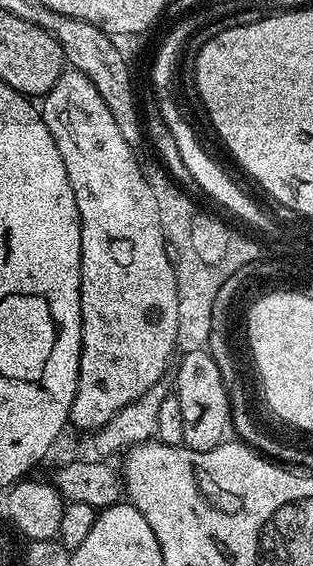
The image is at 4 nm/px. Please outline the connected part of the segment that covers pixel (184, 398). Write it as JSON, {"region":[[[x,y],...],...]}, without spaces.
{"region":[[[190,350],[183,353],[179,360],[175,365],[174,394],[178,398],[178,406],[182,406],[183,447],[195,452],[214,450],[225,443],[227,436],[224,435],[230,432],[232,423],[232,403],[223,384],[222,370],[218,370],[218,362],[214,362],[212,353],[207,350]]]}

